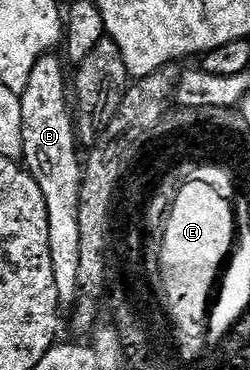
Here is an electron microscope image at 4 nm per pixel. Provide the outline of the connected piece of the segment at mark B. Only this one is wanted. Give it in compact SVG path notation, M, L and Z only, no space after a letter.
M47 54L39 58L36 62L36 66L33 67L32 70L32 78L29 79L28 86L24 91L20 93L20 99L22 102L22 156L24 157L24 164L28 171L34 175L35 182L40 186L40 190L42 191L42 197L44 198L44 202L48 206L48 234L50 235L50 249L52 250L52 270L56 274L56 290L58 291L58 302L59 305L66 306L74 306L80 295L80 218L78 217L78 204L80 203L80 194L81 194L81 184L83 177L83 169L84 164L80 159L78 161L78 148L80 149L80 140L76 135L76 120L70 117L70 108L72 112L72 104L66 101L66 80L68 84L68 72L66 76L66 72L62 69L63 61L59 59L57 60L54 57L54 54Z

